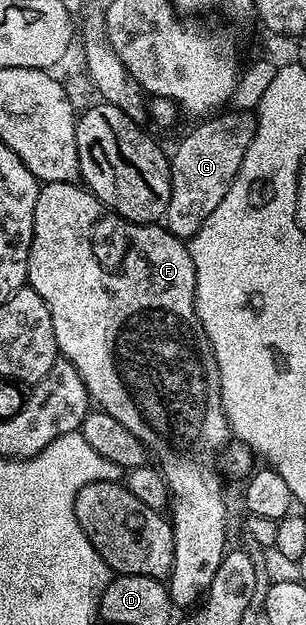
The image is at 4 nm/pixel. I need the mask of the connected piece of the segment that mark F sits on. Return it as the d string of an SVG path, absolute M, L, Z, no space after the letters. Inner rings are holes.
M46 183L38 190L37 200L35 201L35 221L33 222L33 240L31 241L31 249L29 250L29 274L27 276L27 283L28 286L35 289L35 293L39 293L39 297L43 297L43 301L47 301L47 309L51 309L51 329L55 329L55 341L57 342L58 352L60 352L68 363L75 365L79 377L83 377L83 385L87 385L87 393L89 394L90 400L92 400L100 410L106 411L111 417L115 417L115 421L119 421L119 425L131 429L131 433L135 433L135 437L139 437L139 441L145 446L150 456L152 456L154 460L158 459L156 462L159 464L159 470L168 487L168 494L171 496L171 510L173 509L173 515L171 514L171 522L173 524L173 568L170 569L167 576L170 601L172 606L177 609L179 609L179 607L189 606L189 608L192 608L194 604L208 592L211 581L215 581L215 573L219 569L219 565L223 561L227 550L227 544L225 544L225 487L221 484L223 475L219 470L218 457L222 448L230 442L231 428L229 426L229 418L225 416L223 401L221 400L221 378L219 377L217 362L215 361L215 353L211 349L211 341L207 337L207 333L203 329L203 325L199 321L197 310L195 309L195 265L191 261L191 253L189 252L186 240L172 235L168 227L164 225L158 225L157 223L133 223L129 219L124 219L122 215L116 215L114 211L110 211L109 208L101 204L88 189L77 183Z

